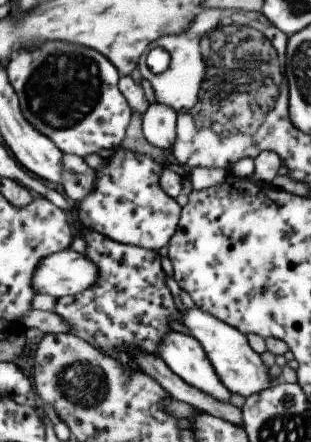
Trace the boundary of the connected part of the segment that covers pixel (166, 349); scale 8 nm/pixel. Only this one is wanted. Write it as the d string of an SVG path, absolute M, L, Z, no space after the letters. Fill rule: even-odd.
M170 331L158 346L157 355L188 385L221 402L231 398L233 393L220 381L206 350L194 336Z

